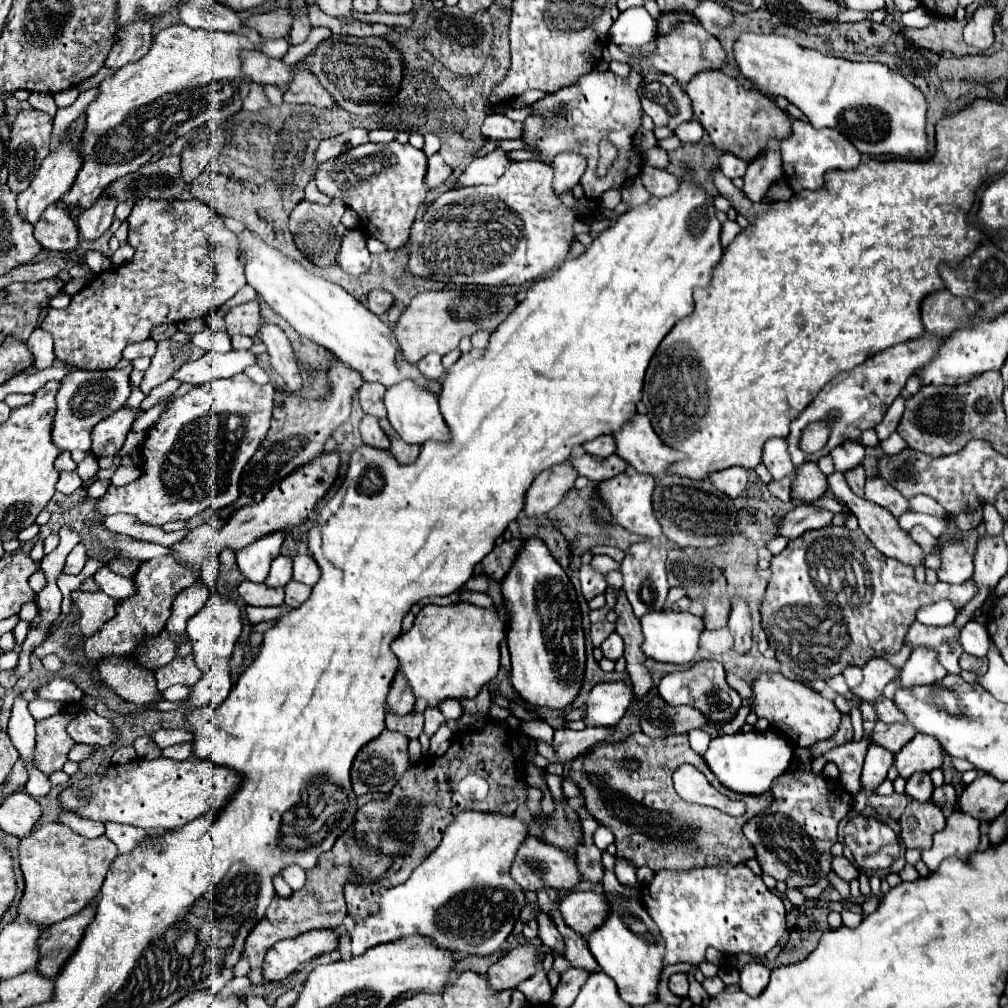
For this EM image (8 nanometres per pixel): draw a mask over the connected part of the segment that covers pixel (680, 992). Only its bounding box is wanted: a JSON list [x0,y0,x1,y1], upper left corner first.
[670,973,688,997]

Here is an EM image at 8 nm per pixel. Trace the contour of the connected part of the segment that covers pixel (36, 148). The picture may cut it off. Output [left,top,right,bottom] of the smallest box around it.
[8,109,54,193]

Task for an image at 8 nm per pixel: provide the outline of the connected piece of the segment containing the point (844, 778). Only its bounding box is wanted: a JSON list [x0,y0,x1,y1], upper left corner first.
[812,735,870,791]

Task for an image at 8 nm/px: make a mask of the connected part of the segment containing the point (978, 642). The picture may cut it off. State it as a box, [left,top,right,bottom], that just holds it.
[960,621,990,657]

